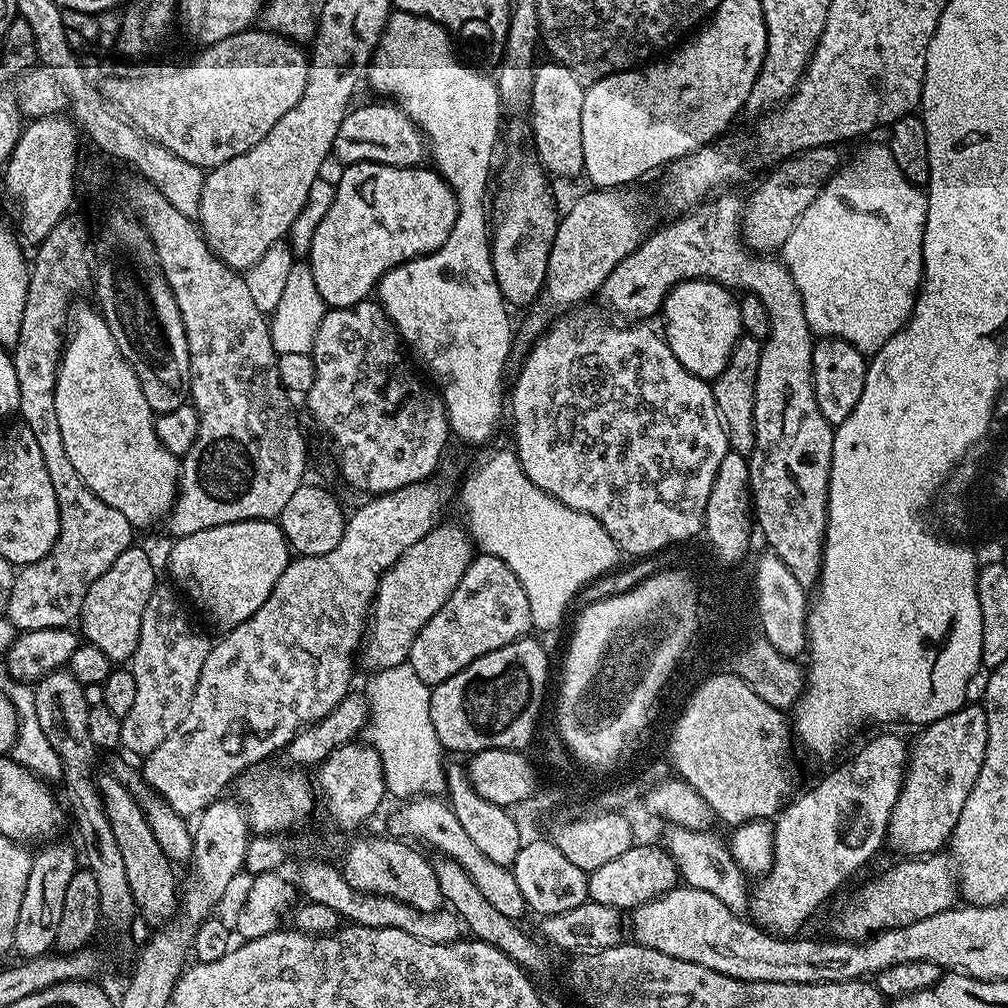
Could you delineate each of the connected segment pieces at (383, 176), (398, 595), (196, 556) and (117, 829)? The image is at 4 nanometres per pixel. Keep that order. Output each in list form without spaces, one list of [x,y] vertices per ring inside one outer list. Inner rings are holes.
[[[350,164],[343,169],[332,205],[312,232],[312,249],[306,257],[313,272],[314,284],[328,308],[348,308],[359,300],[369,299],[368,292],[377,287],[391,268],[408,260],[438,250],[450,238],[456,221],[456,194],[439,172],[428,166],[395,168],[385,164]]]
[[[441,522],[430,530],[430,534],[426,534],[426,538],[418,538],[418,542],[414,542],[410,550],[403,552],[398,562],[394,562],[394,566],[385,570],[376,591],[376,598],[372,601],[370,623],[362,644],[362,657],[364,656],[364,664],[368,670],[398,666],[407,661],[410,646],[414,646],[414,638],[418,638],[422,626],[426,626],[426,622],[430,622],[430,618],[434,618],[434,614],[442,610],[446,598],[454,594],[454,586],[462,582],[462,574],[466,574],[473,555],[474,541],[467,527],[455,528],[452,524]]]
[[[243,520],[208,527],[195,534],[177,537],[168,554],[168,570],[175,582],[202,608],[210,623],[220,632],[229,632],[250,618],[266,602],[274,584],[292,559],[288,542],[277,521]]]
[[[111,774],[99,777],[98,789],[104,801],[106,818],[110,822],[110,830],[114,830],[114,839],[118,842],[118,851],[122,854],[122,863],[126,866],[126,879],[130,881],[130,890],[136,900],[139,915],[151,926],[163,926],[178,911],[178,880],[172,873],[173,865],[168,855],[158,846],[158,838],[154,838],[154,830],[150,830],[150,822],[146,822],[140,803]]]

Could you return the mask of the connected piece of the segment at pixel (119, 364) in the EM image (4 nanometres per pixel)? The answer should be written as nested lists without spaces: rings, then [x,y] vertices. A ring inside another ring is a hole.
[[[95,307],[75,309],[74,324],[76,320],[76,329],[71,329],[67,337],[63,353],[60,358],[60,369],[56,371],[56,393],[54,394],[54,410],[58,414],[58,430],[62,430],[62,446],[66,446],[66,455],[70,458],[74,469],[86,484],[108,506],[114,507],[126,518],[126,522],[132,525],[133,529],[148,528],[151,524],[156,524],[165,519],[168,513],[172,511],[173,504],[177,503],[176,493],[180,482],[180,473],[182,471],[181,461],[170,450],[166,450],[160,445],[160,439],[156,433],[156,416],[153,413],[150,402],[146,402],[146,394],[142,394],[142,386],[134,374],[134,370],[126,362],[122,350],[118,350],[118,342],[114,342],[114,334],[110,334],[110,326],[106,326],[103,316]]]

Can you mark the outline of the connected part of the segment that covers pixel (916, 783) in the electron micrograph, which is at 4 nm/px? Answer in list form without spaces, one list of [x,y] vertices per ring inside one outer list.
[[[965,703],[963,708],[954,714],[946,714],[946,718],[938,718],[933,724],[925,724],[919,729],[920,737],[910,744],[908,768],[904,771],[904,785],[900,788],[898,802],[894,802],[894,810],[890,814],[887,847],[893,848],[904,858],[931,856],[939,853],[940,848],[952,839],[952,831],[958,822],[958,814],[962,814],[962,806],[966,806],[966,798],[970,798],[970,790],[974,790],[974,782],[978,782],[978,770],[982,770],[982,758],[986,758],[986,738],[988,723],[983,707],[979,703]]]

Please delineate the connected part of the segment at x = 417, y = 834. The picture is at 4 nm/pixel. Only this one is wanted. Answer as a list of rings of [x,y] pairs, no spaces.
[[[432,796],[411,797],[403,801],[390,816],[388,820],[387,833],[398,838],[412,834],[421,845],[428,845],[445,856],[447,859],[454,859],[459,862],[464,870],[474,879],[474,884],[478,890],[482,891],[486,900],[500,914],[504,914],[515,920],[522,919],[524,912],[527,913],[528,907],[522,896],[518,884],[514,881],[512,871],[505,865],[492,862],[487,858],[478,846],[475,845],[469,837],[466,830],[459,825],[458,818],[455,818],[451,805],[448,805],[443,799]]]

